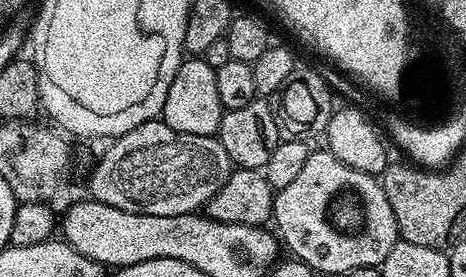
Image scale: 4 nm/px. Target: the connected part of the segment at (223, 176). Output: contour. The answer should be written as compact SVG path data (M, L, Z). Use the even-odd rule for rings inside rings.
M152 120L133 128L128 134L121 134L110 143L111 146L103 154L103 159L95 166L95 171L91 174L91 194L90 197L101 204L109 204L113 208L121 208L121 212L133 212L134 214L144 214L145 216L177 216L178 214L194 214L200 208L206 207L207 201L229 180L233 169L230 156L225 152L225 148L219 143L215 136L193 136L185 132L177 132L169 128L161 120Z

